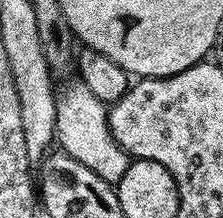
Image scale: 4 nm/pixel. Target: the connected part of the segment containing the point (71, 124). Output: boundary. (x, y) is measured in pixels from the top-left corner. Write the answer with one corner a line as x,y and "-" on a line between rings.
75,78
72,84
64,86
58,93
55,105
57,106
57,126
55,127
55,139
58,147
69,153
77,162
89,166
97,178
105,178
105,182
118,185
119,180
125,174
129,157
125,149
113,138
111,128
107,124
108,105
102,104
85,86
83,81

